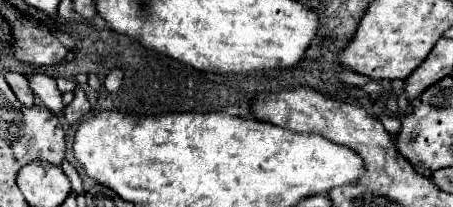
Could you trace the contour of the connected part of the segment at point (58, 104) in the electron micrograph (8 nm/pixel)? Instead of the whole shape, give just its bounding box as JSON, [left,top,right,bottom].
[25,72,63,114]

